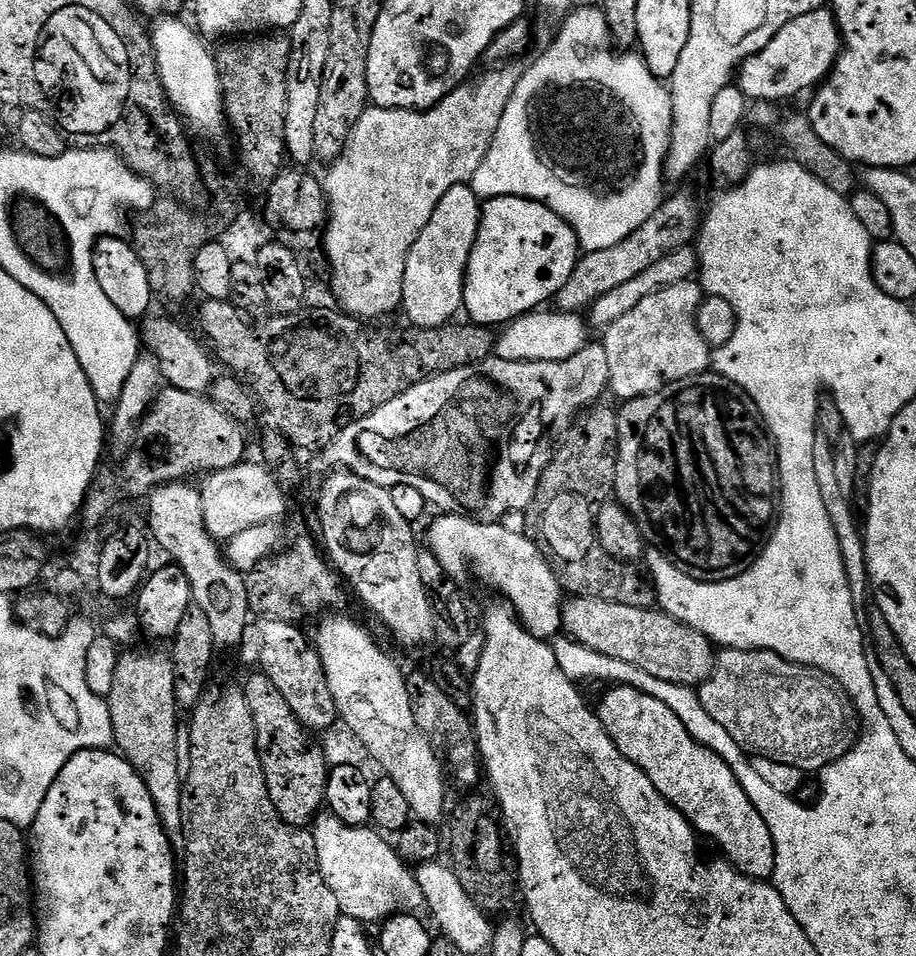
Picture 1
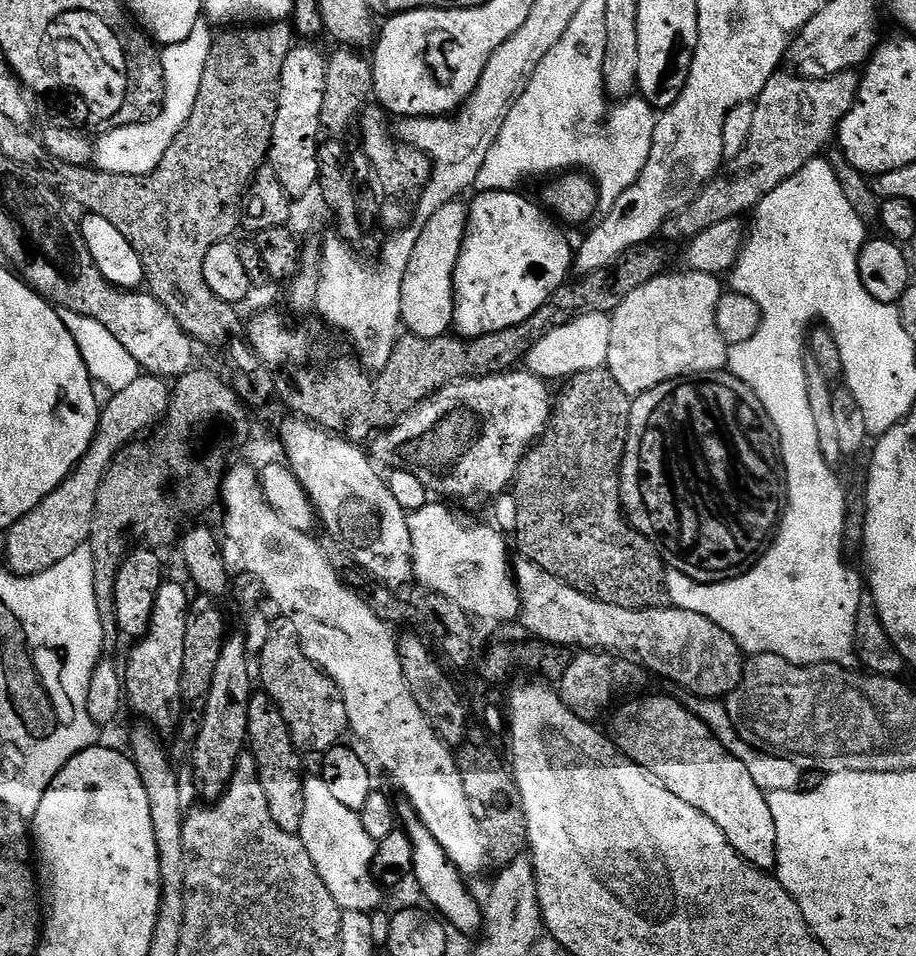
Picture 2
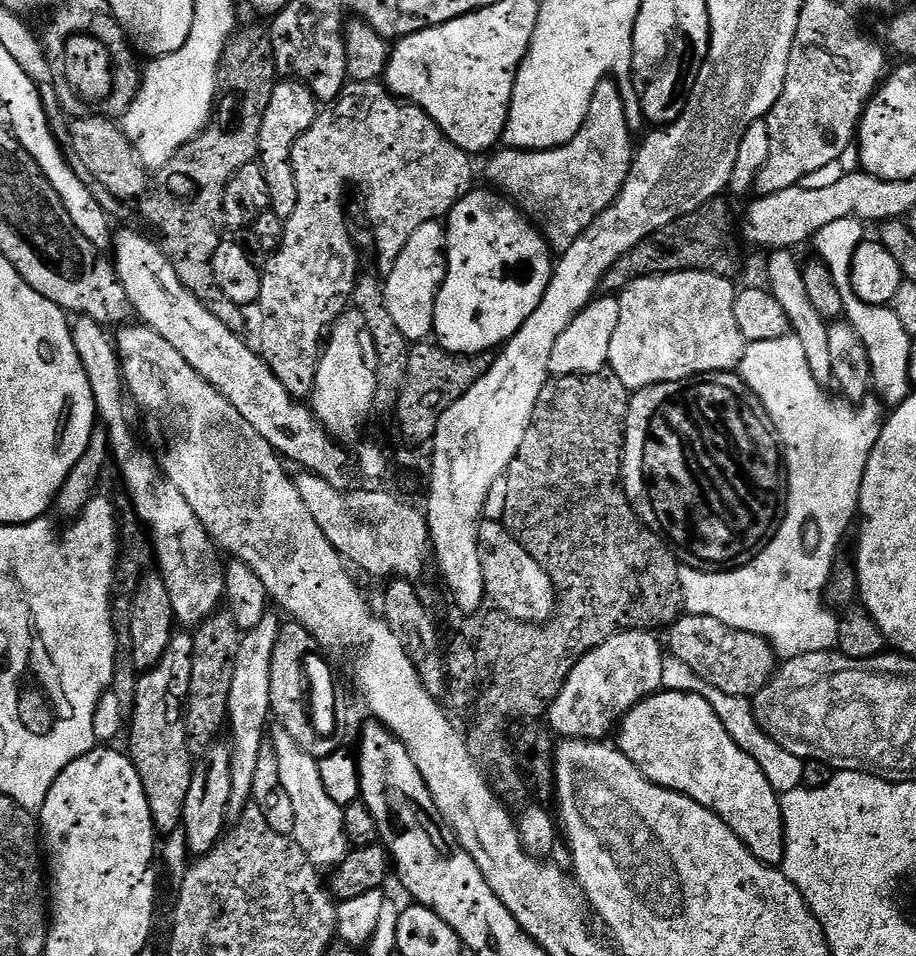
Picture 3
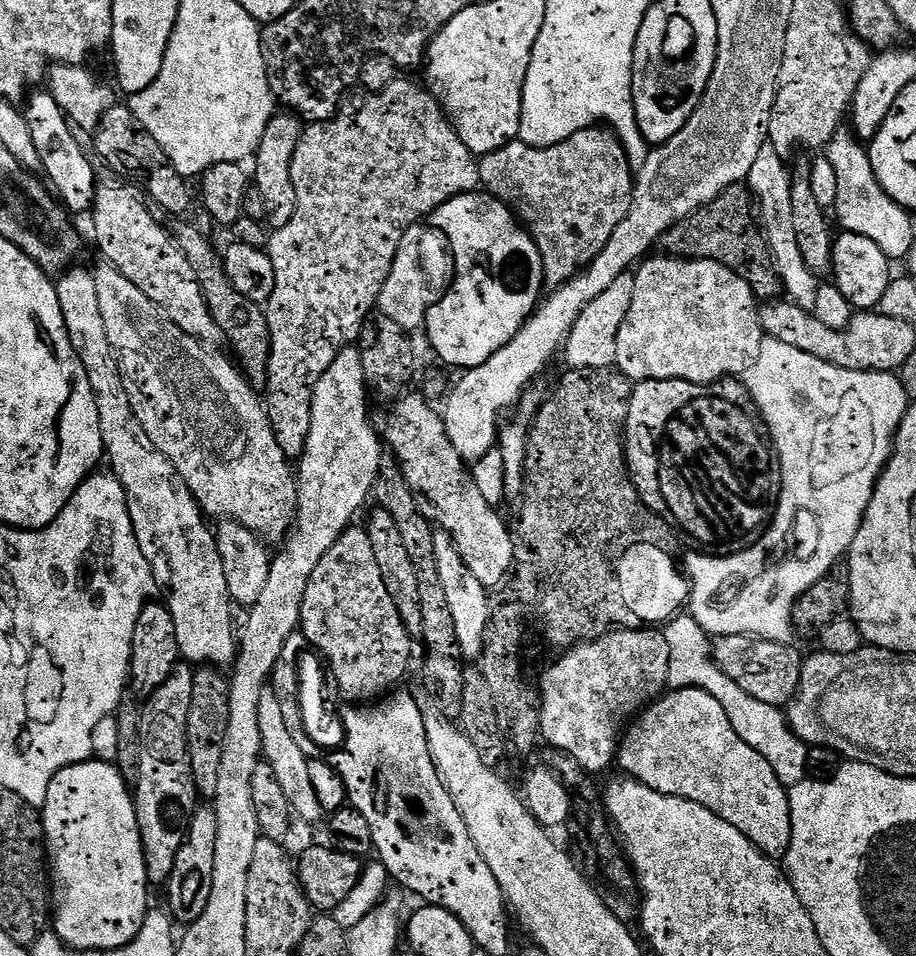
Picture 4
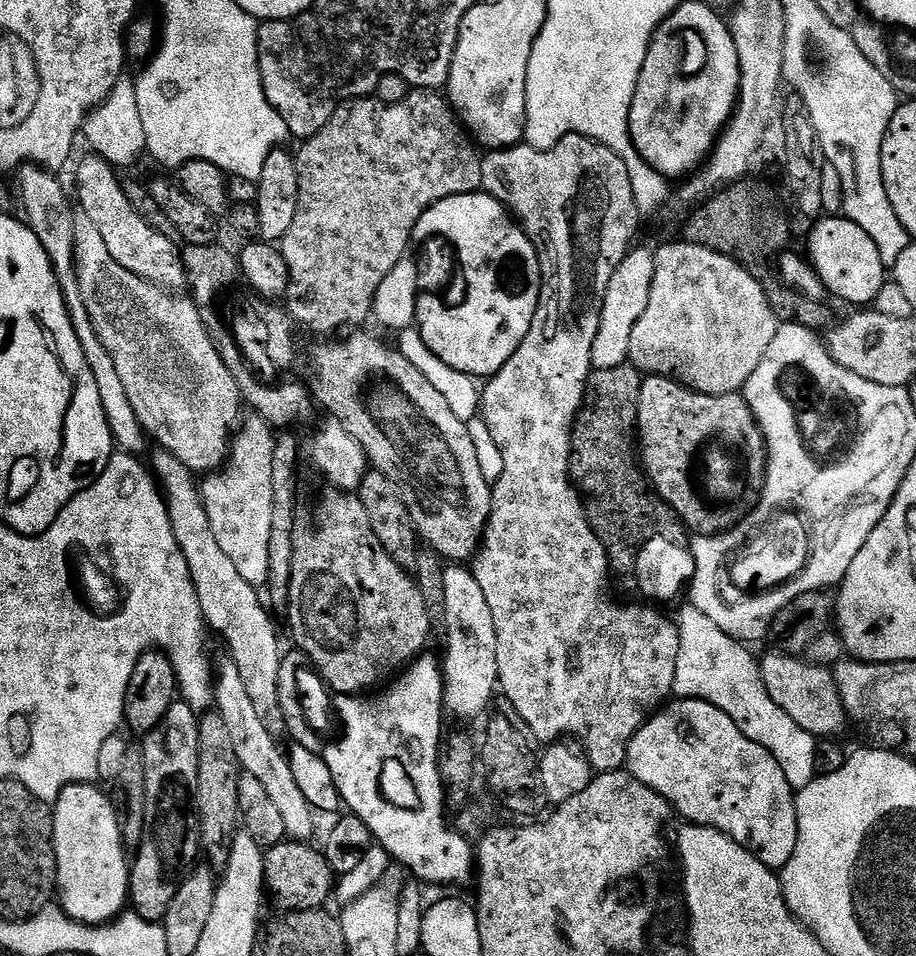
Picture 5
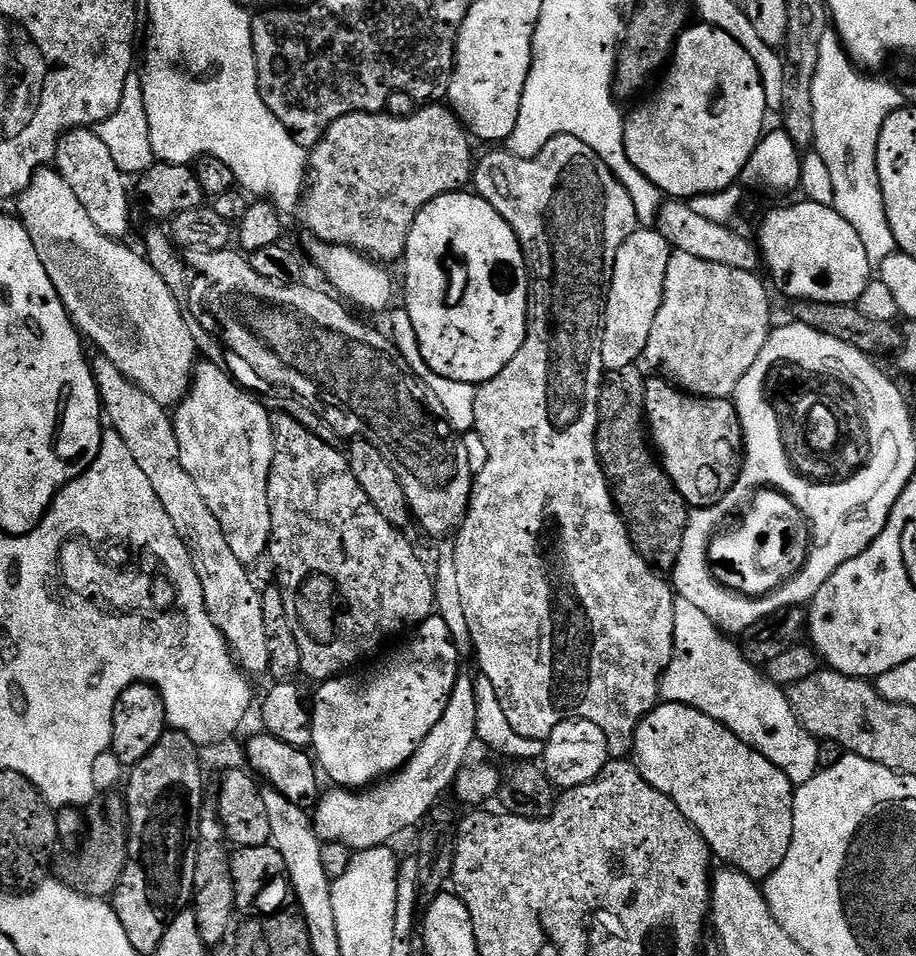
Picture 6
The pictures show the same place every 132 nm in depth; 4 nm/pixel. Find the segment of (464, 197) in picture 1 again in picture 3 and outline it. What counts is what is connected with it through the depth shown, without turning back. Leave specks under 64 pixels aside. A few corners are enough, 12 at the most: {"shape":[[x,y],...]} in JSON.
{"shape":[[445,225],[410,234],[386,273],[386,309],[409,342],[433,335],[448,272]]}

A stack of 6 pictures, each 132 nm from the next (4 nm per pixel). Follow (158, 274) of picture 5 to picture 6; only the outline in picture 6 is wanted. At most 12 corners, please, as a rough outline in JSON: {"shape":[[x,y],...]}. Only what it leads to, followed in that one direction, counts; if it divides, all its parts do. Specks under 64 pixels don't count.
{"shape":[[92,128],[56,143],[54,167],[90,222],[123,241],[130,188]]}

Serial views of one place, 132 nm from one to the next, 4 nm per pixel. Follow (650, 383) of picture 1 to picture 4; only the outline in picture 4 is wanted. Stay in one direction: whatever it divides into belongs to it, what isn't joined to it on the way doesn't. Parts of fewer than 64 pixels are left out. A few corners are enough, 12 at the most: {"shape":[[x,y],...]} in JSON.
{"shape":[[713,260],[635,269],[615,367],[633,382],[743,377],[766,339]]}

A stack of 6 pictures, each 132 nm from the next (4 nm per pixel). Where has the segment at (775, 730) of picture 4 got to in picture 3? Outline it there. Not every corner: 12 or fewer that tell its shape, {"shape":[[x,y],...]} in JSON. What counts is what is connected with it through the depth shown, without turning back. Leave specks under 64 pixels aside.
{"shape":[[671,654],[662,685],[706,698],[730,738],[778,794],[805,783],[805,761],[754,718],[749,697],[722,694]]}

